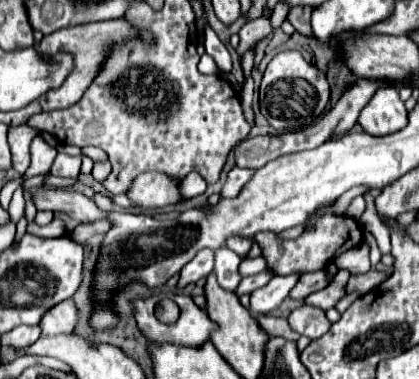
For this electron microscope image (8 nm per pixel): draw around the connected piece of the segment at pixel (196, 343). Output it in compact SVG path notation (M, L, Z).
M172 293L170 299L180 307L180 319L176 323L172 323L172 325L164 325L164 323L160 323L156 319L156 315L154 315L154 297L136 303L136 321L138 321L140 331L146 335L146 339L152 341L152 343L156 343L156 345L172 343L172 345L184 345L184 347L202 347L206 341L210 341L210 335L218 329L218 325L214 321L210 321L208 313L204 309L200 309L192 301L192 297Z

